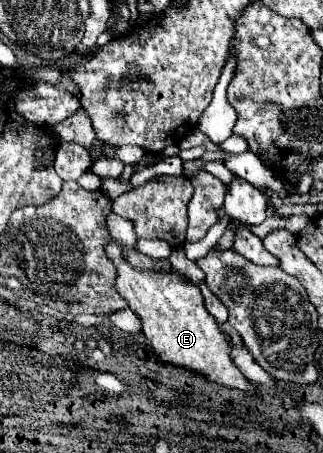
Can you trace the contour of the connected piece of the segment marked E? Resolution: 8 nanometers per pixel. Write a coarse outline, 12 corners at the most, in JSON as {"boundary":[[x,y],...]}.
{"boundary":[[108,216],[116,288],[160,364],[256,396],[180,274],[138,272],[130,220]]}

